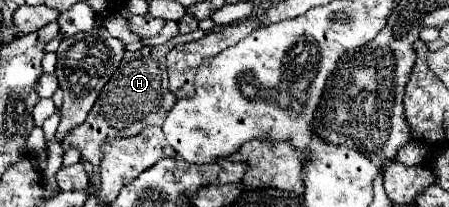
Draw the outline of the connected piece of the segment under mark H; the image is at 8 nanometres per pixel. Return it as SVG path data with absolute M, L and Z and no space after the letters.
M201 29L187 33L187 35L177 35L169 39L163 45L157 47L143 47L141 51L125 51L121 65L113 73L113 77L107 81L103 87L101 95L97 97L97 103L89 111L87 119L83 125L75 127L63 141L63 147L77 147L83 155L83 161L91 163L93 167L99 165L101 161L101 147L105 145L107 139L115 137L133 137L139 135L145 127L157 125L161 127L167 113L171 107L177 103L177 97L169 93L167 89L167 67L165 67L165 55L171 51L175 45L185 43L185 41L195 41L201 39L205 33Z

